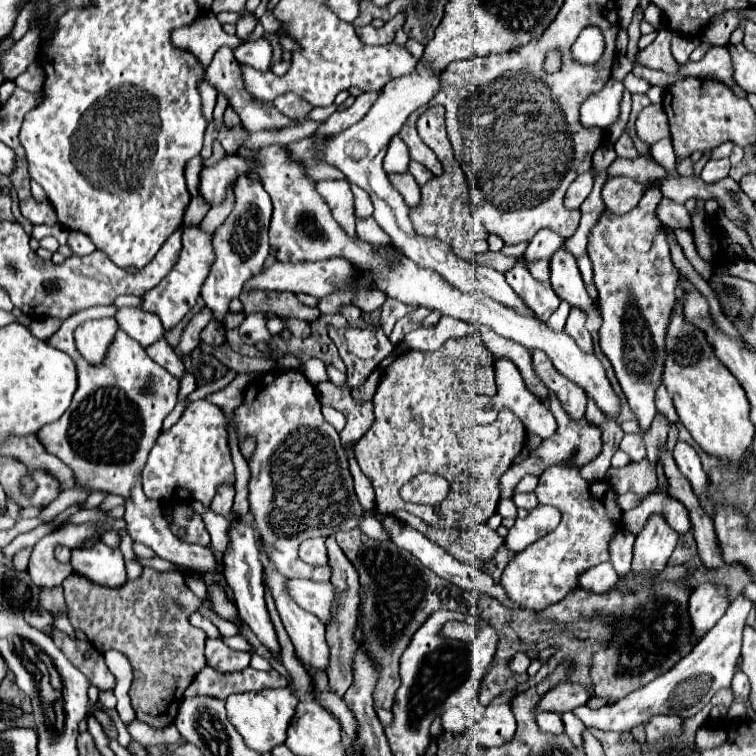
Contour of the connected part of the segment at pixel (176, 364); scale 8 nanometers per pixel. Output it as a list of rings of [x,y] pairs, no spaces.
[[[158,340],[156,344],[152,344],[146,354],[156,360],[156,364],[164,366],[168,372],[172,372],[172,376],[176,376],[178,380],[186,374],[186,368],[184,368],[184,362],[178,358],[178,354],[170,348],[170,344],[166,340]]]

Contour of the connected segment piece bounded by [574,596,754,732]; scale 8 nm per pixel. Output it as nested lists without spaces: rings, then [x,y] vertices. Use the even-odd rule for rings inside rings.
[[[738,596],[732,606],[726,610],[722,620],[684,656],[684,660],[678,660],[674,668],[664,672],[664,676],[658,676],[652,680],[652,684],[646,684],[644,688],[638,688],[636,692],[630,692],[624,696],[624,700],[618,700],[618,704],[608,704],[600,710],[592,710],[588,706],[580,706],[574,710],[574,714],[584,722],[586,728],[598,728],[598,730],[632,730],[638,724],[646,724],[656,714],[672,714],[680,718],[690,718],[696,712],[700,712],[710,698],[720,690],[728,688],[732,682],[732,676],[736,672],[736,662],[740,658],[742,648],[742,628],[748,612],[752,610],[752,602]]]

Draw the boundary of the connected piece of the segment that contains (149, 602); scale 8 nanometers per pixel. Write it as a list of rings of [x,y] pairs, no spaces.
[[[144,568],[140,578],[128,580],[124,588],[100,588],[100,584],[92,584],[90,580],[84,580],[84,576],[76,576],[74,572],[64,580],[62,586],[68,604],[68,620],[74,626],[74,630],[84,632],[90,644],[100,654],[104,654],[106,650],[118,650],[130,660],[134,680],[128,694],[132,698],[132,708],[136,710],[136,718],[158,730],[174,724],[178,704],[184,698],[184,690],[206,666],[206,656],[204,656],[206,634],[188,622],[188,616],[196,612],[202,606],[202,602],[184,584],[182,574],[178,570],[158,572],[152,568]]]

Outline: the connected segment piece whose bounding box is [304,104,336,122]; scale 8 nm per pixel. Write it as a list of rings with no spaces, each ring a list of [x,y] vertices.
[[[328,106],[328,108],[312,108],[312,112],[304,118],[304,120],[314,120],[314,122],[324,122],[328,116],[332,116],[336,112],[336,106]]]

